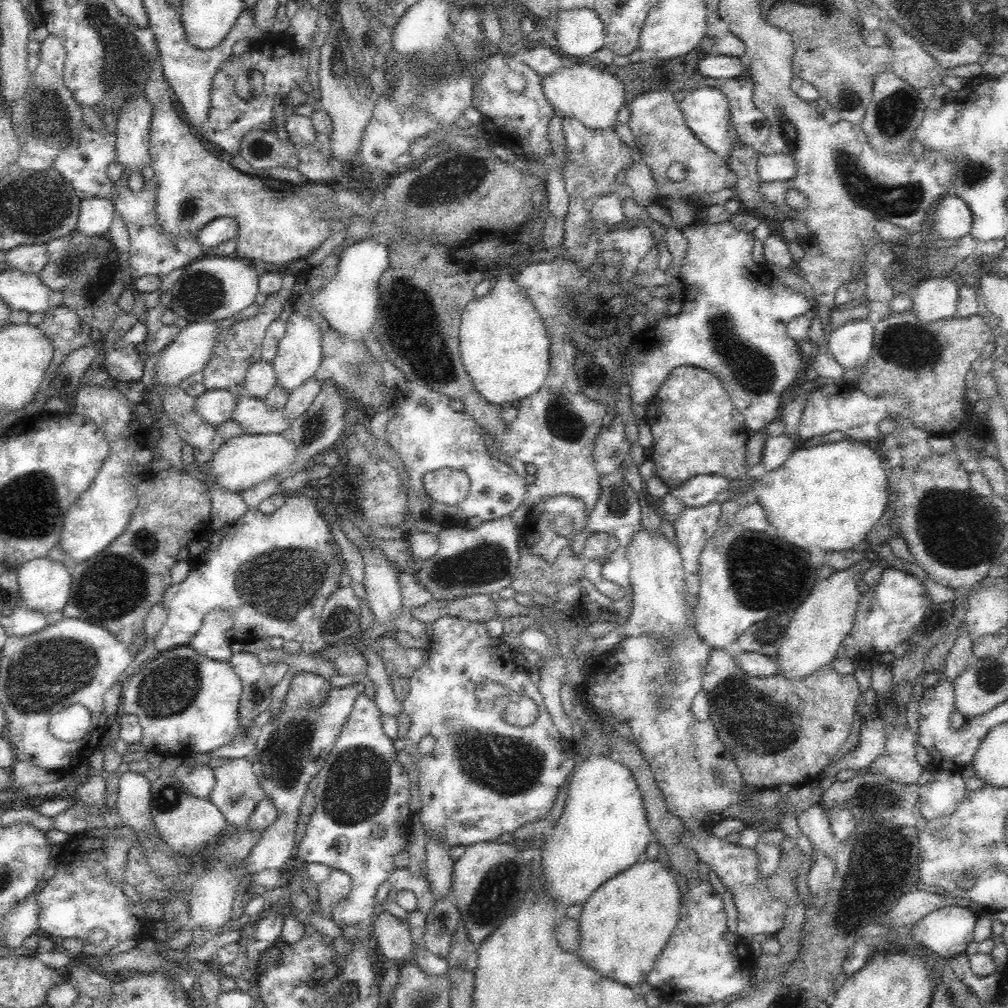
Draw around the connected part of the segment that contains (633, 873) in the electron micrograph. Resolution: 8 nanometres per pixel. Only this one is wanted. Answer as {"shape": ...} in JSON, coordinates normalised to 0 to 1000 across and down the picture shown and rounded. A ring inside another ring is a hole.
{"shape":[[[637,852],[593,880],[579,895],[575,911],[572,912],[573,947],[577,954],[593,966],[623,979],[630,979],[639,974],[674,914],[676,887],[669,870],[655,853]]]}

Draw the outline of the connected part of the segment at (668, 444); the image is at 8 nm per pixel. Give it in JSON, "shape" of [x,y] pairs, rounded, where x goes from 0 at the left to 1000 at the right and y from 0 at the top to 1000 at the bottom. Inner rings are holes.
{"shape":[[[681,362],[671,364],[640,402],[639,416],[648,433],[644,454],[648,456],[650,470],[663,482],[665,488],[676,478],[690,471],[710,470],[724,476],[745,474],[740,459],[744,427],[740,425],[737,411],[728,403],[718,379],[711,373],[694,364]]]}

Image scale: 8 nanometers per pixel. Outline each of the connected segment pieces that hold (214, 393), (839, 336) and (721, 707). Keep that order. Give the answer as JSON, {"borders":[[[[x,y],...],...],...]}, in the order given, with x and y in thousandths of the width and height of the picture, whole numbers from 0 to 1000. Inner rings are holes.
{"borders":[[[[205,387],[193,394],[192,407],[196,413],[206,421],[216,423],[229,416],[235,392],[227,387]]],[[[859,316],[846,317],[826,325],[821,333],[823,350],[846,376],[848,368],[859,363],[866,345],[867,324]]],[[[706,644],[699,663],[697,685],[701,688],[704,699],[704,714],[710,720],[721,746],[725,747],[729,758],[734,762],[740,781],[757,784],[771,782],[775,778],[794,780],[810,777],[817,762],[833,750],[832,744],[845,722],[854,688],[849,670],[834,670],[821,658],[808,669],[792,676],[784,676],[771,668],[762,672],[742,671],[731,662],[727,646]]]]}

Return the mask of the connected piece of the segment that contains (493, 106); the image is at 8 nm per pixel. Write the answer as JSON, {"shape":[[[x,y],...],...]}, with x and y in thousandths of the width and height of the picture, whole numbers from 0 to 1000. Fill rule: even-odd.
{"shape":[[[506,53],[488,54],[480,60],[478,73],[469,85],[468,106],[478,114],[476,127],[479,136],[488,142],[497,144],[508,150],[514,158],[540,157],[547,151],[545,139],[546,119],[551,115],[548,103],[538,90],[538,76],[526,68],[519,61],[506,56]],[[505,72],[516,72],[522,78],[522,87],[518,91],[507,91],[501,85],[501,77]]]}

